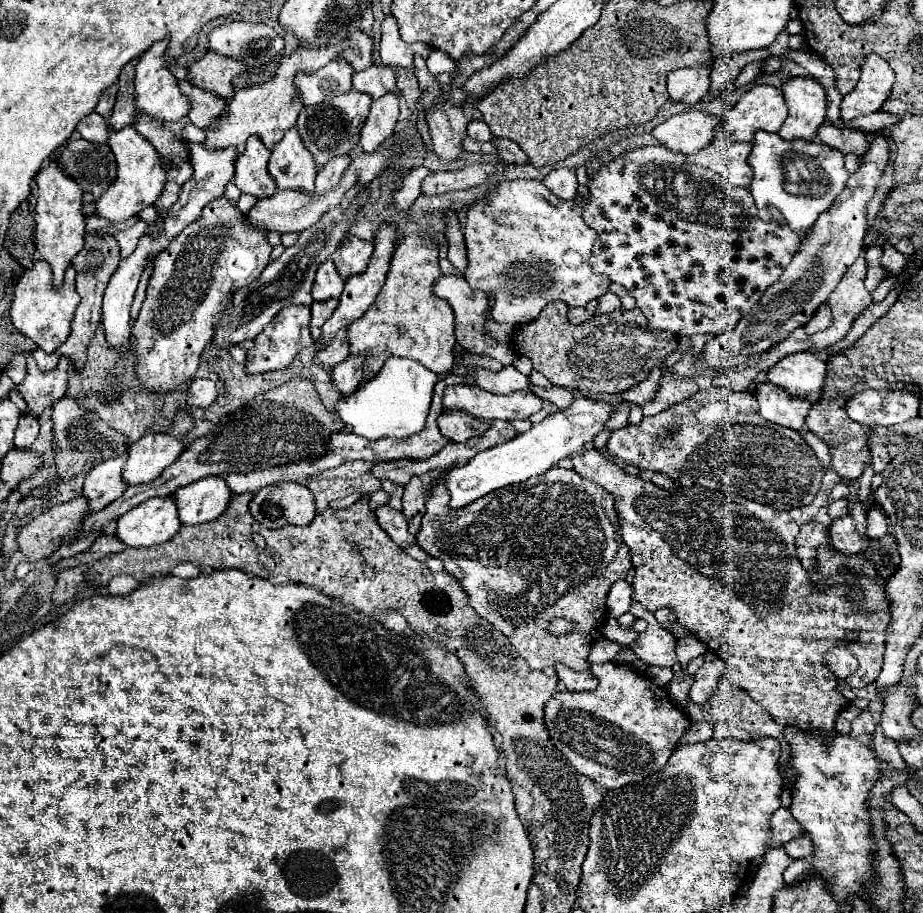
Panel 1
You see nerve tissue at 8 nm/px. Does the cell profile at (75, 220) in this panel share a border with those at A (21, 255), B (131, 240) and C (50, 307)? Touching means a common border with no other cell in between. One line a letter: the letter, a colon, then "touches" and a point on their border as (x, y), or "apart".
A: touches (33, 235)
B: apart
C: touches (52, 271)

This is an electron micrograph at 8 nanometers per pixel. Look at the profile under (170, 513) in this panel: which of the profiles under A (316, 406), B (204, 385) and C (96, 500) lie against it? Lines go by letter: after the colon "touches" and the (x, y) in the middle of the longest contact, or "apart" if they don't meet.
A: touches (145, 501)
B: apart
C: apart

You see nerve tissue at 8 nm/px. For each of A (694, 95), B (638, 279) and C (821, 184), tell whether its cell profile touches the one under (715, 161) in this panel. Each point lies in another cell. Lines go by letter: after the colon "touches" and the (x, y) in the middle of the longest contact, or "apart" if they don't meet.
A: apart
B: touches (715, 173)
C: touches (750, 166)

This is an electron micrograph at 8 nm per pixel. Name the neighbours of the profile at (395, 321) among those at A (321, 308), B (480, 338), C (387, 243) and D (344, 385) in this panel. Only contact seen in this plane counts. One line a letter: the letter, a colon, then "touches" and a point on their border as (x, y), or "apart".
A: apart
B: touches (449, 305)
C: touches (381, 286)
D: touches (363, 362)

